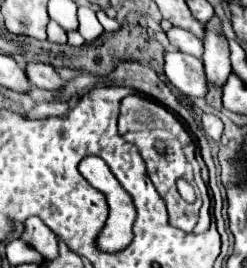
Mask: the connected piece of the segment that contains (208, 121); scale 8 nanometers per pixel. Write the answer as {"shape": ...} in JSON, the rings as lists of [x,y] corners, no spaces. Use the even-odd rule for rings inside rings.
{"shape":[[[202,114],[202,126],[204,126],[204,130],[206,130],[206,134],[210,138],[214,138],[216,142],[220,140],[224,126],[222,126],[222,120],[218,116],[214,116],[214,114]]]}

